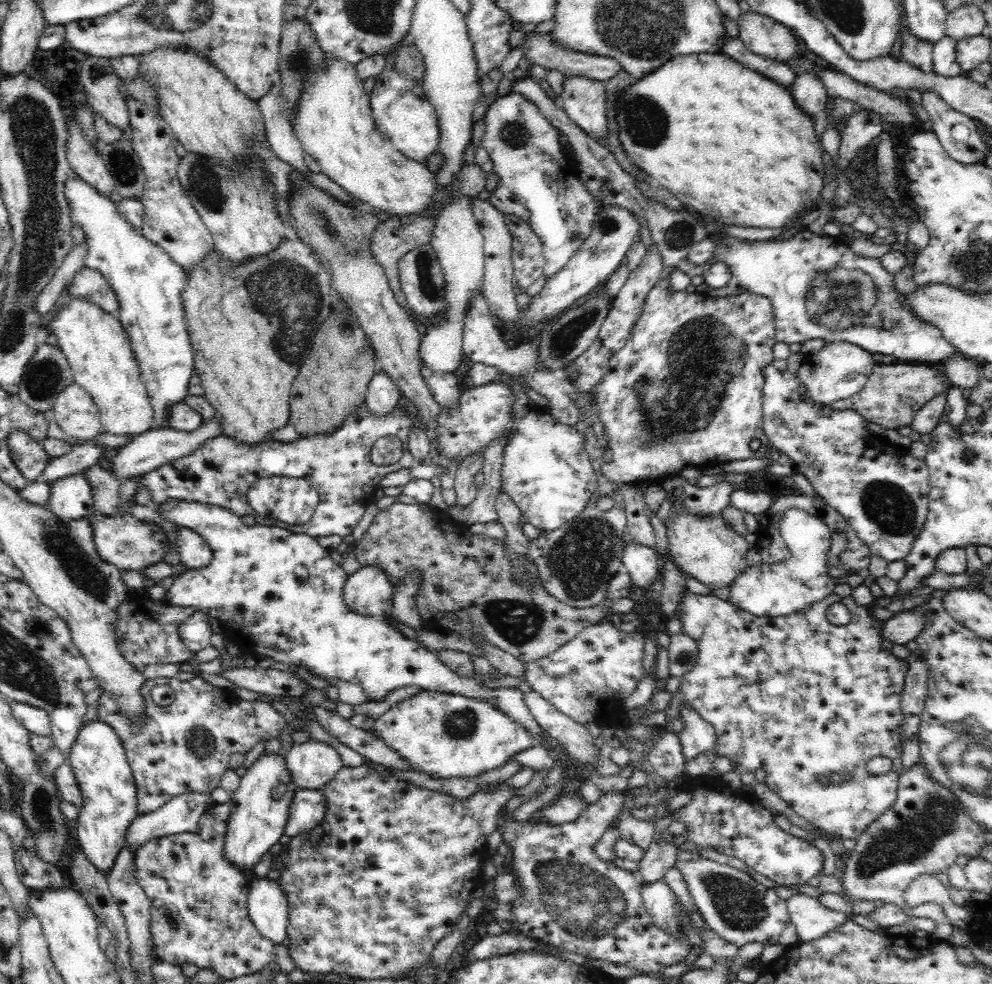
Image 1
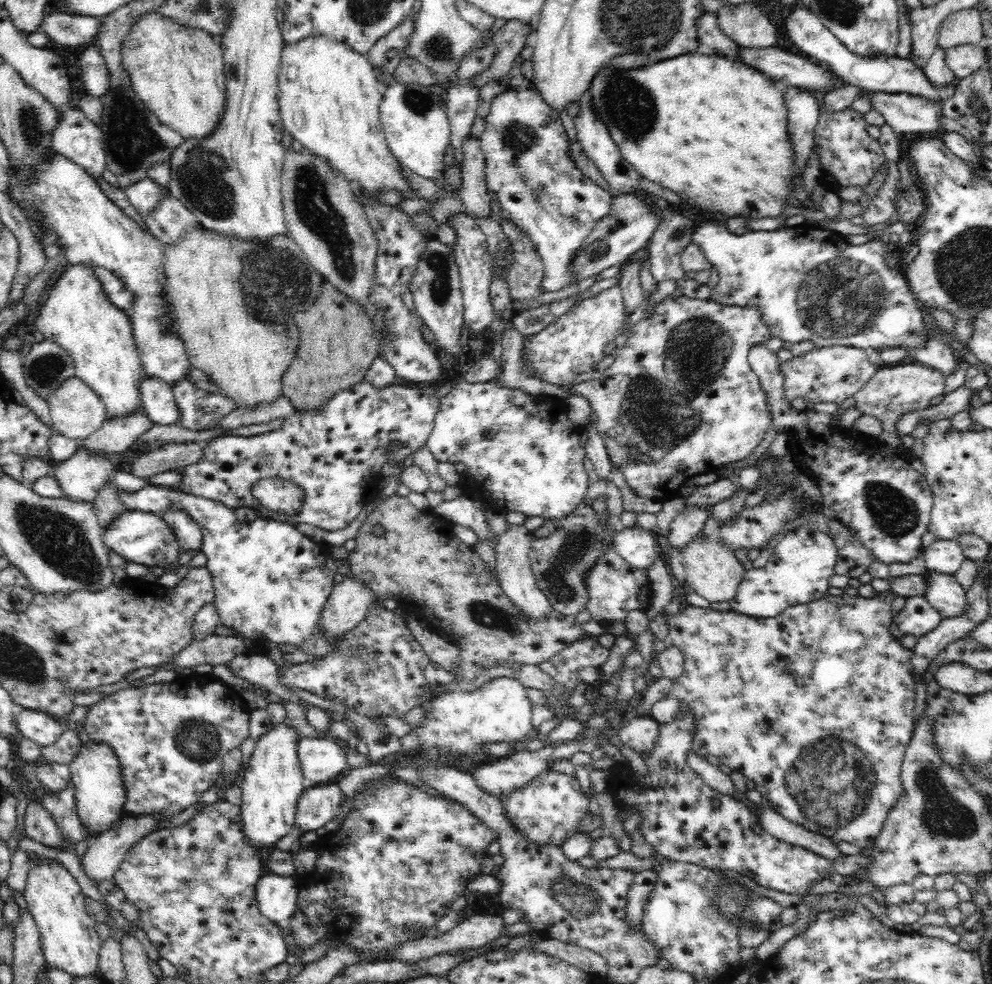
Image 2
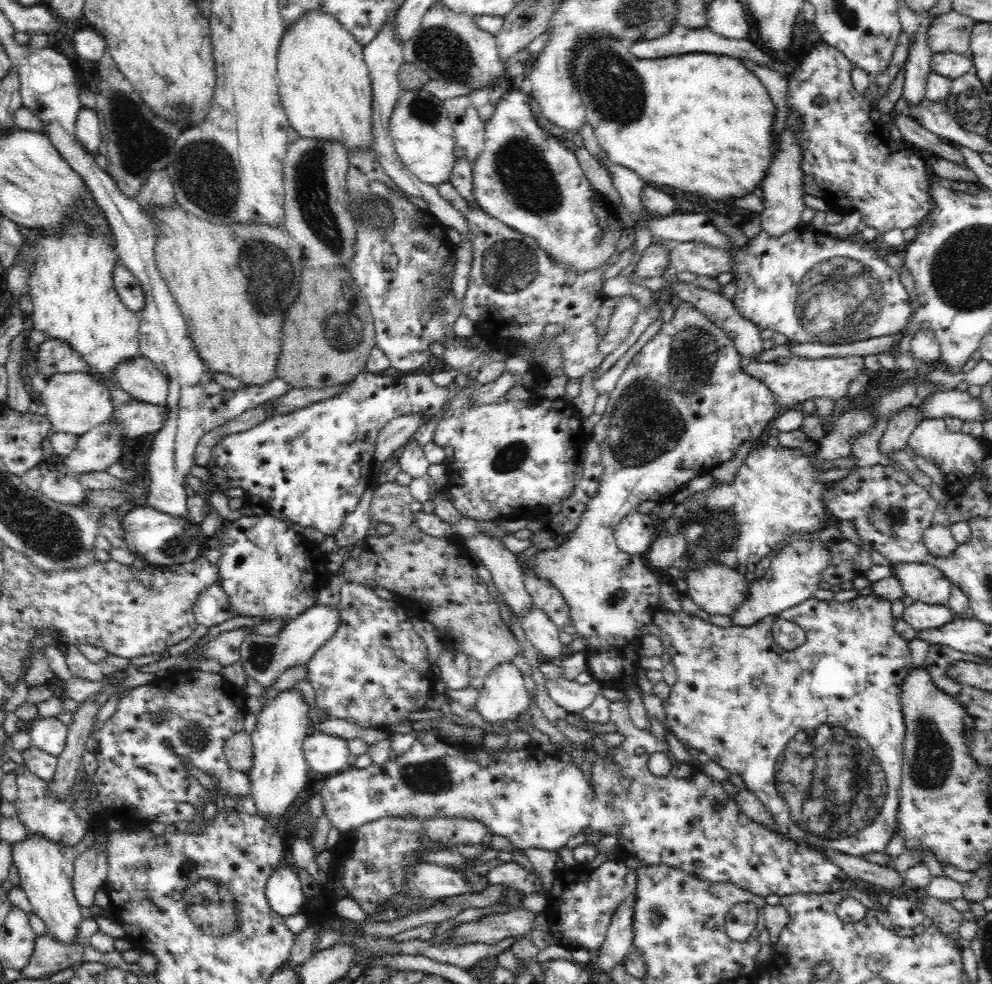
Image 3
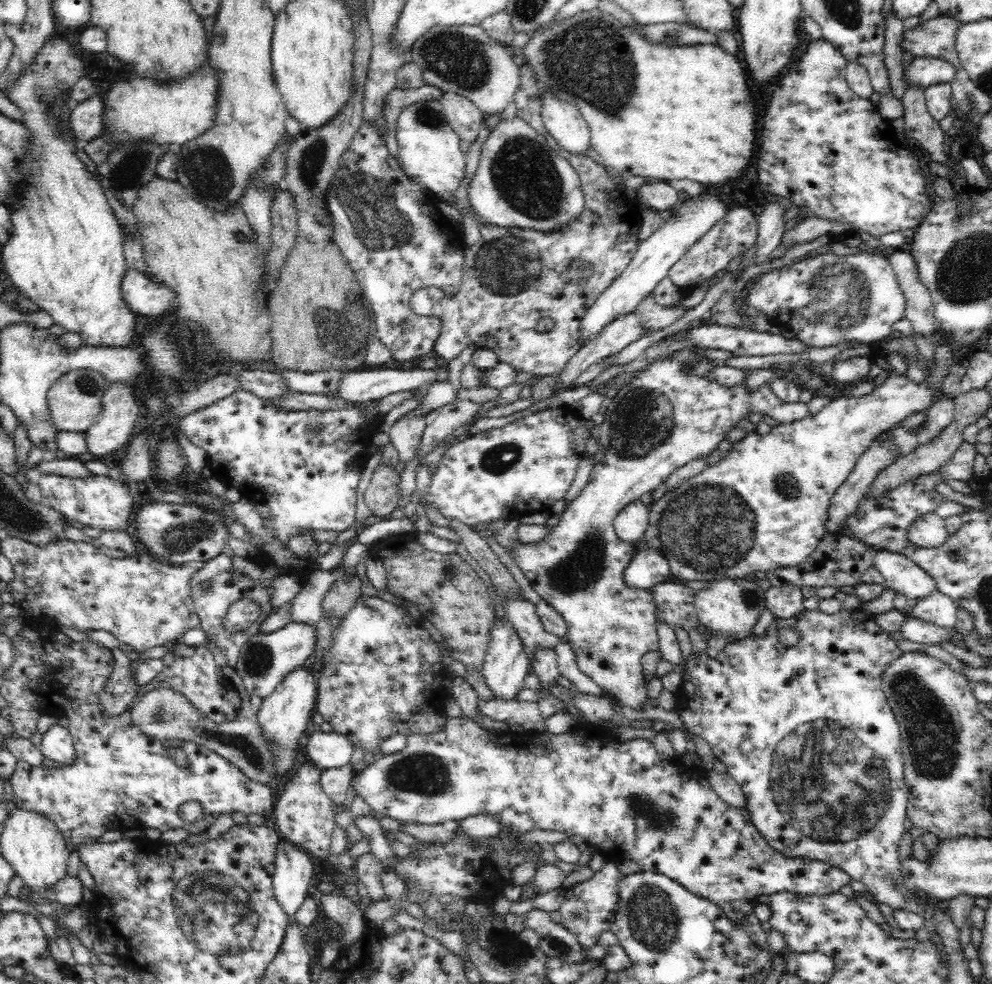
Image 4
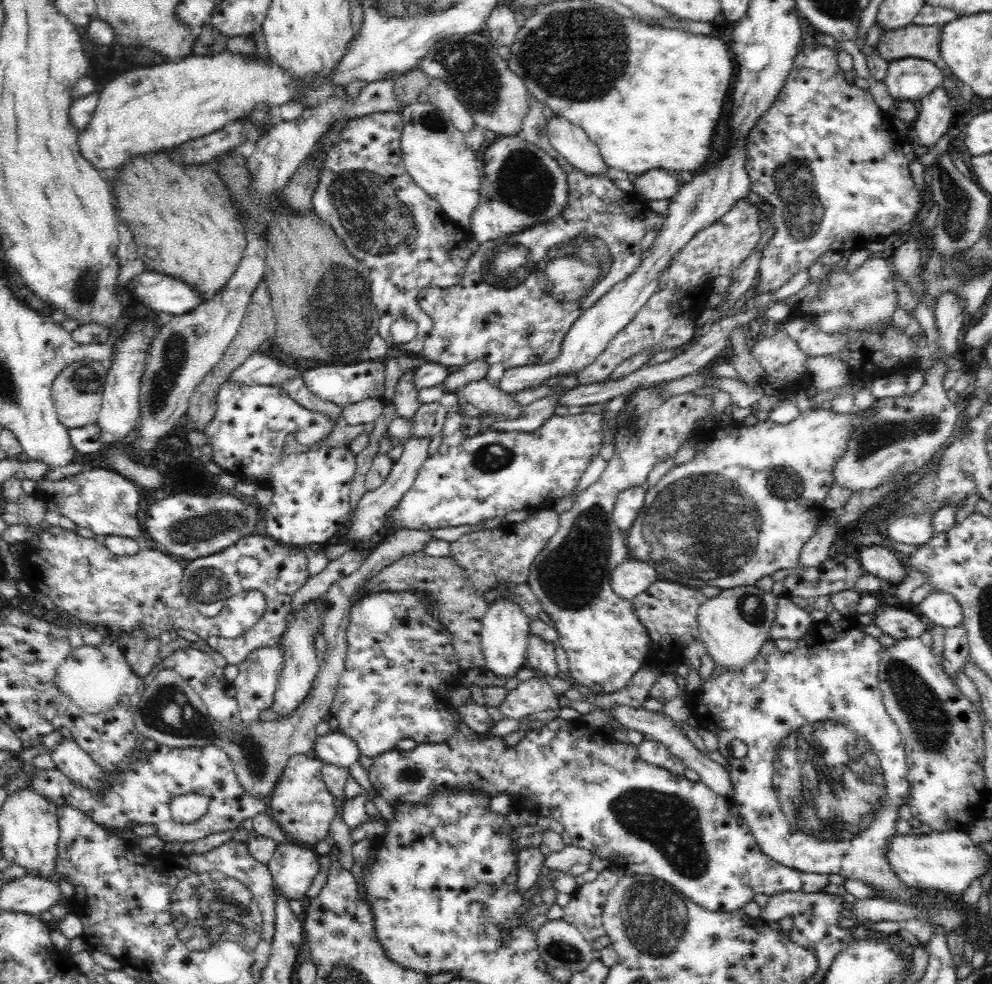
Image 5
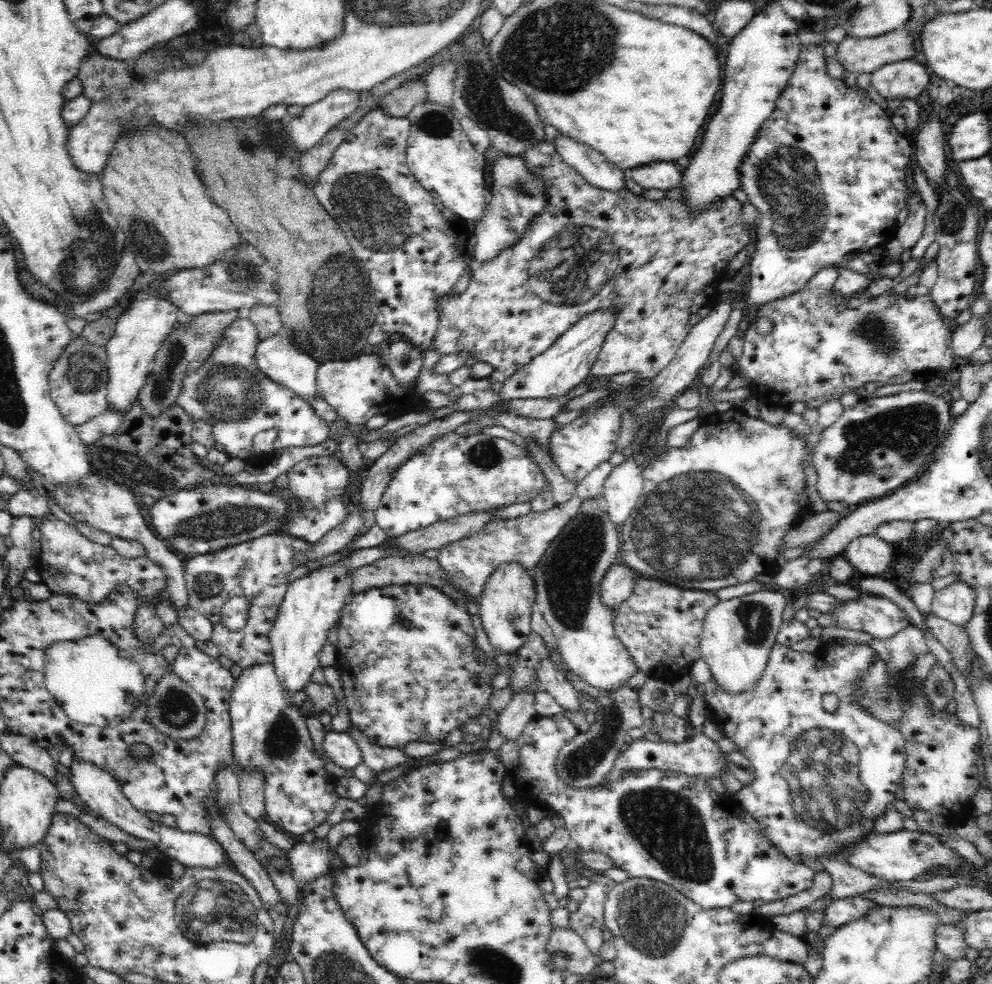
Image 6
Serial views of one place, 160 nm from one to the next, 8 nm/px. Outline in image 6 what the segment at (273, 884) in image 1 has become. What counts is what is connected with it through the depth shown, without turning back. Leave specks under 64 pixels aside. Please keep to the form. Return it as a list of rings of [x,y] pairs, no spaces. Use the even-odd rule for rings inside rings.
[[[315,838],[312,844],[299,840],[298,844],[288,851],[289,865],[300,887],[312,878],[330,873],[332,852],[329,846],[326,838]]]

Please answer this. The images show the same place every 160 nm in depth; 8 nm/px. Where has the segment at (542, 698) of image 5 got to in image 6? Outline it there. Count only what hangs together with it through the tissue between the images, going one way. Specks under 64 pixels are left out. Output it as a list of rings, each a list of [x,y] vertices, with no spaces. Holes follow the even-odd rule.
[[[520,691],[514,693],[508,706],[498,713],[498,732],[508,741],[516,741],[524,727],[536,717],[534,695]]]

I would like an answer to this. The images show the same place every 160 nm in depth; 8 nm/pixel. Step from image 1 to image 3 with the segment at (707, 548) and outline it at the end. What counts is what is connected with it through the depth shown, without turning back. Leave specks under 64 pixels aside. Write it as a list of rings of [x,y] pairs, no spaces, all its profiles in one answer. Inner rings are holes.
[[[720,564],[686,573],[686,596],[709,615],[731,616],[747,601],[749,582],[736,569]]]

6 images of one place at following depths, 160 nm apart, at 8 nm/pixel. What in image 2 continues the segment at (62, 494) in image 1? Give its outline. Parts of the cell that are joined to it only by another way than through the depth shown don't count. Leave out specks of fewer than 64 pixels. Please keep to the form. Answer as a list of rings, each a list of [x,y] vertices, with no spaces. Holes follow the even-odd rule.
[[[81,444],[72,456],[51,469],[53,477],[63,490],[65,498],[95,500],[98,491],[113,480],[117,471],[108,454],[94,454]]]

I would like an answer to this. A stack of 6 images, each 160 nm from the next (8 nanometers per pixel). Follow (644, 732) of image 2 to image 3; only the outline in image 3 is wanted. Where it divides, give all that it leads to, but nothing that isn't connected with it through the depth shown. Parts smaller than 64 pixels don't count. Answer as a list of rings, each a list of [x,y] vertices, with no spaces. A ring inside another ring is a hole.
[[[682,302],[680,306],[675,307],[674,318],[671,322],[662,324],[660,331],[652,337],[652,340],[646,342],[640,352],[628,363],[621,377],[616,383],[616,387],[609,393],[609,401],[607,402],[606,411],[602,415],[602,420],[596,424],[592,432],[591,440],[597,445],[597,448],[601,451],[602,461],[602,474],[598,478],[598,487],[596,488],[596,494],[592,496],[584,506],[584,512],[580,514],[580,520],[576,524],[576,528],[564,538],[564,542],[560,542],[560,546],[554,548],[548,548],[546,550],[536,550],[532,557],[529,557],[526,561],[518,561],[520,552],[515,554],[517,556],[517,563],[524,567],[522,574],[532,571],[534,577],[544,580],[550,585],[554,585],[566,605],[568,605],[569,622],[574,626],[576,634],[580,638],[586,640],[586,670],[592,675],[592,680],[598,682],[601,686],[606,688],[613,688],[623,692],[626,701],[629,706],[629,715],[631,721],[639,729],[648,729],[649,725],[646,722],[647,711],[644,707],[643,691],[640,689],[638,682],[638,671],[640,670],[640,654],[639,648],[641,647],[642,637],[646,634],[642,634],[642,627],[648,626],[653,623],[653,618],[659,610],[659,603],[661,602],[660,596],[660,581],[657,578],[657,574],[648,569],[644,564],[644,558],[637,556],[636,554],[628,554],[615,543],[614,529],[616,525],[628,512],[634,511],[641,502],[646,500],[652,500],[652,502],[662,503],[666,498],[670,498],[676,492],[676,490],[683,488],[685,483],[688,482],[694,476],[704,475],[709,473],[716,464],[720,462],[728,462],[734,455],[734,452],[740,442],[744,440],[756,441],[762,438],[767,428],[778,417],[776,412],[776,399],[772,394],[772,391],[763,382],[756,380],[755,378],[746,375],[741,367],[741,357],[736,351],[736,347],[728,334],[721,330],[718,326],[715,326],[706,315],[702,314],[698,310],[695,310],[690,304]]]

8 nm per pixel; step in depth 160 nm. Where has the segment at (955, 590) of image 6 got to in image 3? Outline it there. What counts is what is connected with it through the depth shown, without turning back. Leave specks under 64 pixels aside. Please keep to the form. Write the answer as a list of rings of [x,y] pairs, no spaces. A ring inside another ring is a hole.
[[[914,601],[904,609],[902,617],[914,630],[920,631],[944,626],[954,615],[947,604]]]

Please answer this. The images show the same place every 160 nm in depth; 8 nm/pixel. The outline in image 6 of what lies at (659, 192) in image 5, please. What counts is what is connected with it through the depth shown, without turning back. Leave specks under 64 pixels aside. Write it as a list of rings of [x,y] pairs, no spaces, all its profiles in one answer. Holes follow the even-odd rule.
[[[650,162],[628,170],[628,177],[643,190],[670,190],[681,184],[683,172],[678,171],[672,162]]]

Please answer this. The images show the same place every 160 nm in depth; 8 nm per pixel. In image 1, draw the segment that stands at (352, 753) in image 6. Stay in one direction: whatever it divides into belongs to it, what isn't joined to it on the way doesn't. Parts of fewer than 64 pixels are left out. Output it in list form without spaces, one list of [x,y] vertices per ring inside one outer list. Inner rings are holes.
[[[307,737],[296,741],[285,758],[298,789],[320,790],[343,768],[341,756],[332,745]]]

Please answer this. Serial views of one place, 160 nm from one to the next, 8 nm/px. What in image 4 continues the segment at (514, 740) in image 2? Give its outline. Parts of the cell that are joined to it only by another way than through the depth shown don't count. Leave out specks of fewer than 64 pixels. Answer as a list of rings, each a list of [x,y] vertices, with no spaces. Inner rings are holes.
[[[496,618],[488,632],[488,648],[484,650],[482,672],[488,686],[498,700],[512,700],[516,692],[522,688],[522,681],[530,673],[531,657],[523,647],[522,639],[512,624],[503,619]]]

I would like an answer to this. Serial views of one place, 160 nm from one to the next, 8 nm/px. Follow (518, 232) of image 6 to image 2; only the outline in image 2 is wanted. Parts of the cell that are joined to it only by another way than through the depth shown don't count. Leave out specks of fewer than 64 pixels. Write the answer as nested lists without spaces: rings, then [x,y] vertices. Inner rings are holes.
[[[522,87],[506,88],[493,98],[479,139],[485,156],[485,181],[492,214],[498,220],[512,221],[522,233],[530,237],[545,266],[542,289],[546,293],[554,292],[579,282],[580,279],[571,274],[573,260],[583,242],[597,227],[596,223],[610,214],[613,197],[594,181],[587,179],[576,166],[560,115],[542,100],[538,91]]]

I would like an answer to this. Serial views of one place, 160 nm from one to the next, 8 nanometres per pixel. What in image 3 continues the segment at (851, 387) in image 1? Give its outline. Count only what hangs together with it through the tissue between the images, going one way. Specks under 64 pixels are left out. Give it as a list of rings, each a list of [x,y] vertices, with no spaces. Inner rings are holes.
[[[846,356],[838,358],[820,358],[810,360],[808,358],[790,358],[788,364],[778,366],[775,363],[751,361],[746,366],[740,367],[746,375],[763,382],[774,395],[776,404],[780,408],[790,408],[800,402],[818,396],[826,396],[830,400],[847,397],[848,382],[865,368],[863,358],[860,356]]]

